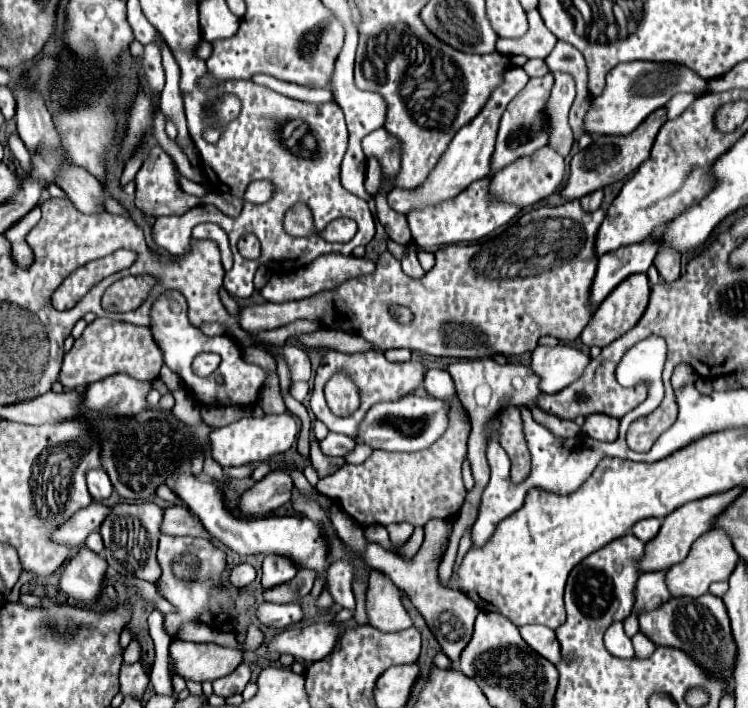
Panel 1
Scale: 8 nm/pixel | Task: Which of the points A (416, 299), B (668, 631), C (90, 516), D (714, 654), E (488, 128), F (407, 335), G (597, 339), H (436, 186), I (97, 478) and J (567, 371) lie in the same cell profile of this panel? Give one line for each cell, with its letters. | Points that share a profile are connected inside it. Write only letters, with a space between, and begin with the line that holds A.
A F
B D
C
E H
G
I
J

